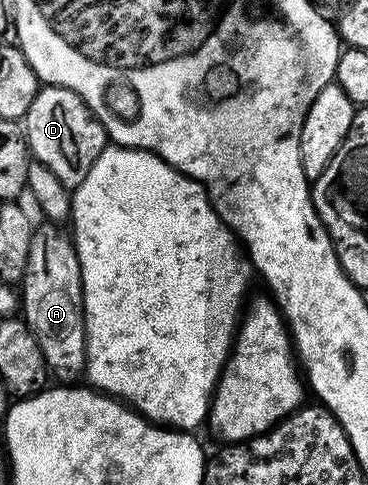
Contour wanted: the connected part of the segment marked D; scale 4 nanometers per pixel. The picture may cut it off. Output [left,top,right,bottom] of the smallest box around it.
[25,85,109,187]

